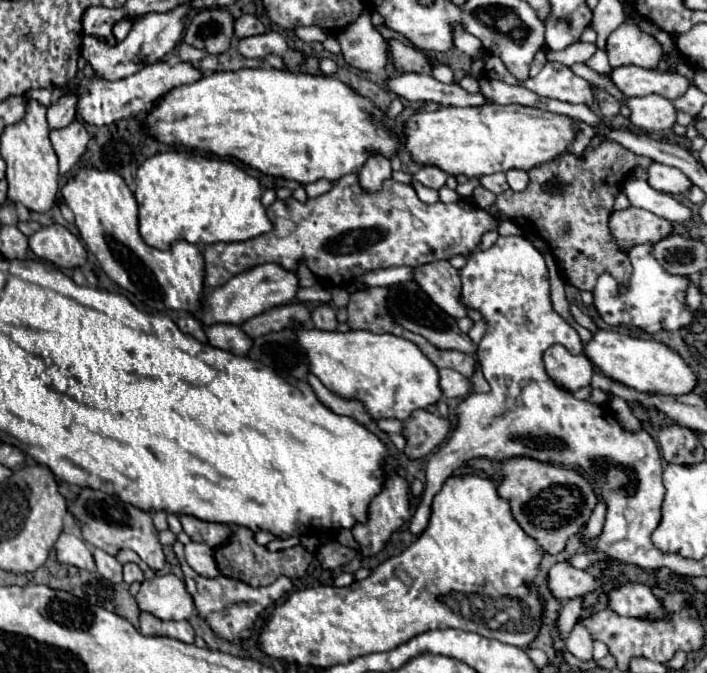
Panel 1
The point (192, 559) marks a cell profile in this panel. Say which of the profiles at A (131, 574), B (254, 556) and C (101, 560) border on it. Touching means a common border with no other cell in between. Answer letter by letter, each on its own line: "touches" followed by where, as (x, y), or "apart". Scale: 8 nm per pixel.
A: apart
B: touches (216, 562)
C: apart

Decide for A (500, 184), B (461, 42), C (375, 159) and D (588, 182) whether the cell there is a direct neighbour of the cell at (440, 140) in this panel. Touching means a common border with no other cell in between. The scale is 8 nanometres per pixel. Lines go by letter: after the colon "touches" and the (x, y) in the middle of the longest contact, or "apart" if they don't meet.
A: touches (491, 173)
B: apart
C: apart
D: touches (549, 159)

